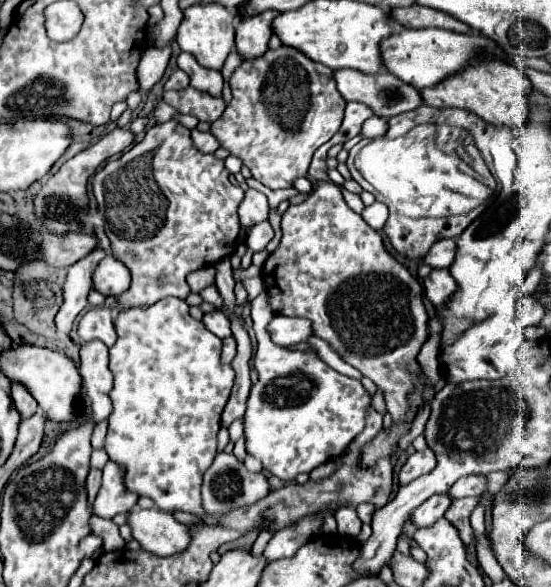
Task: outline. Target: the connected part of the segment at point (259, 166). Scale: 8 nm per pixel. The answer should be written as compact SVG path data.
M282 45L282 47L278 47L278 49L268 49L262 57L246 59L246 61L232 73L232 77L230 77L232 101L228 103L224 115L212 123L212 135L220 141L220 145L222 145L224 149L228 149L232 155L240 157L240 159L244 161L244 165L250 169L252 177L258 179L260 183L264 183L266 187L270 187L270 189L286 189L286 187L292 187L292 183L294 183L296 177L308 175L308 167L310 167L310 159L312 159L314 151L316 151L322 143L330 141L330 137L340 129L340 123L342 123L342 117L344 117L346 101L344 101L344 97L336 91L336 81L332 79L332 75L334 75L332 69L328 69L326 65L320 65L320 63L308 59L304 53L300 53L300 51L296 51L296 49L288 47L288 45Z

